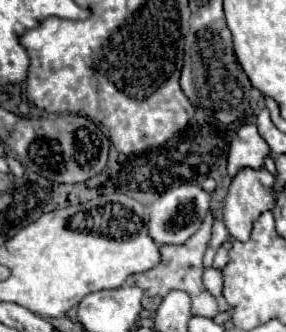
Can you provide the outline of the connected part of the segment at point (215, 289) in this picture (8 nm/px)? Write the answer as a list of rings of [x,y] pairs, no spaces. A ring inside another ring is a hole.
[[[205,268],[203,284],[205,284],[205,288],[219,300],[219,308],[221,308],[221,310],[227,310],[229,306],[227,306],[227,302],[225,302],[223,296],[221,296],[221,288],[223,288],[223,276],[221,276],[221,270]]]

